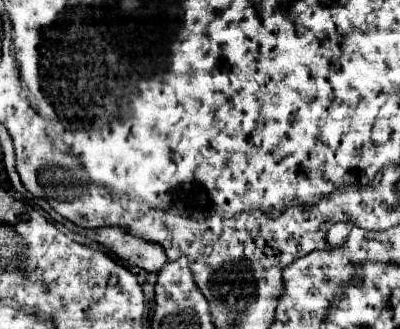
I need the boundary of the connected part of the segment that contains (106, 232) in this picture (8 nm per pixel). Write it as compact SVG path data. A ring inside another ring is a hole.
M97 228L97 242L105 244L115 256L145 272L159 272L167 264L167 256L159 244L135 238L123 228Z

